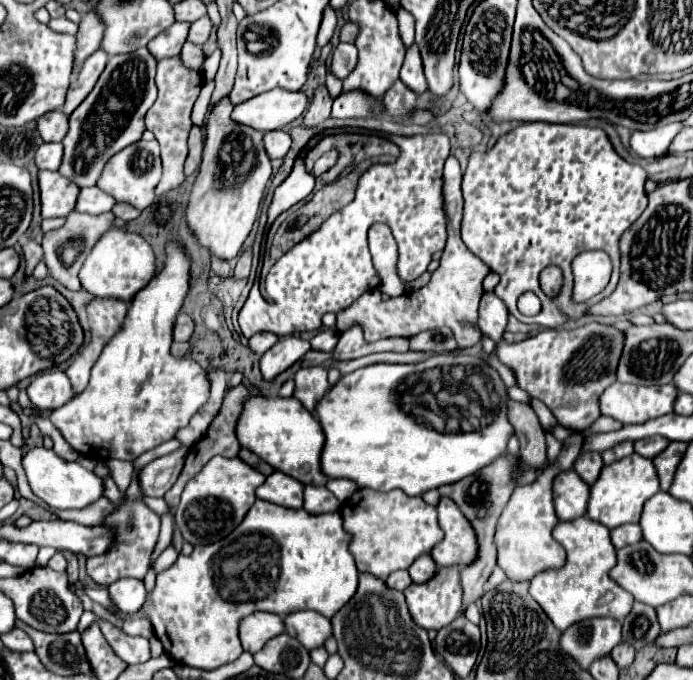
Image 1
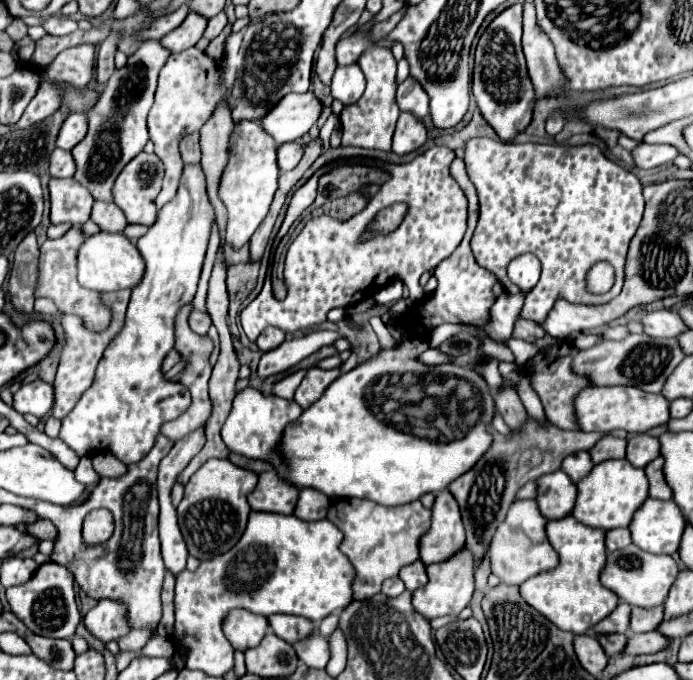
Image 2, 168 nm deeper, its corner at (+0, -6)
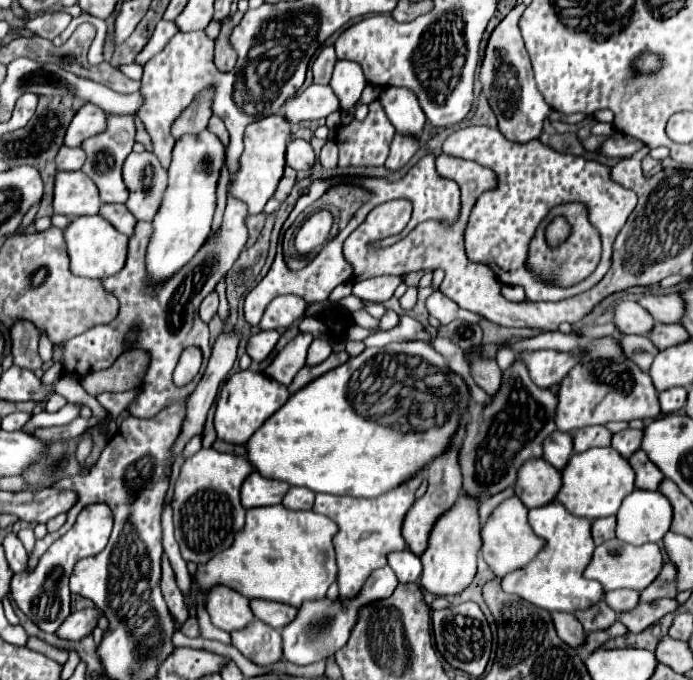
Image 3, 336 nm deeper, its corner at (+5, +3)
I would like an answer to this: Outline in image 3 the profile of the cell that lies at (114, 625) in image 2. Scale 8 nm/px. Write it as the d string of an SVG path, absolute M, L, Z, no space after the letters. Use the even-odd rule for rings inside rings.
M87 607L87 609L75 611L57 629L57 635L63 637L63 639L79 641L79 639L93 633L93 629L97 627L97 621L99 621L101 615L103 615L103 611L99 607Z

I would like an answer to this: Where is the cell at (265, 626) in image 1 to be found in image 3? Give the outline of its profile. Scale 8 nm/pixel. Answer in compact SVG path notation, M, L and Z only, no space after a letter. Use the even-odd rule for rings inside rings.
M215 587L209 591L207 611L211 623L227 633L239 631L255 619L249 607L249 599L231 591L229 587Z

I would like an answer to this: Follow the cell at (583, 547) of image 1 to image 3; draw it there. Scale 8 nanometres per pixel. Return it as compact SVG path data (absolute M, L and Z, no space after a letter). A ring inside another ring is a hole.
M549 503L547 507L531 509L529 511L529 525L533 531L547 541L547 547L533 559L529 565L525 565L519 571L513 571L511 575L505 575L501 581L503 591L515 593L529 603L543 607L547 611L563 611L563 613L575 613L585 611L601 601L605 595L605 589L597 581L589 581L583 577L583 571L587 563L593 557L593 537L591 537L591 521L583 517L575 517L567 513L567 509L561 503Z

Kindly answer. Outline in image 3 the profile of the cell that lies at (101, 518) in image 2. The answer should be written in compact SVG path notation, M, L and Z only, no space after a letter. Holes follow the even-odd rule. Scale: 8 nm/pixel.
M103 503L87 505L79 513L75 525L47 549L47 553L39 559L35 569L13 575L13 579L11 579L11 597L17 603L17 607L41 631L53 633L67 619L67 615L71 613L71 609L69 609L69 605L71 605L69 575L71 575L75 563L81 557L89 557L93 553L99 553L107 545L107 539L111 535L111 527L113 527L113 515L111 515L111 509L107 505L103 505Z

